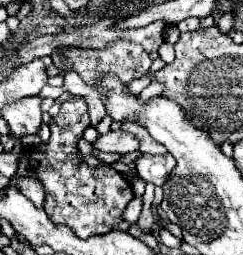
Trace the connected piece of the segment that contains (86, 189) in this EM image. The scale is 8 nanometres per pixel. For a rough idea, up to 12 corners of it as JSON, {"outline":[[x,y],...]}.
{"outline":[[83,98],[61,104],[29,148],[53,224],[81,238],[123,222],[131,182],[77,156]]}

